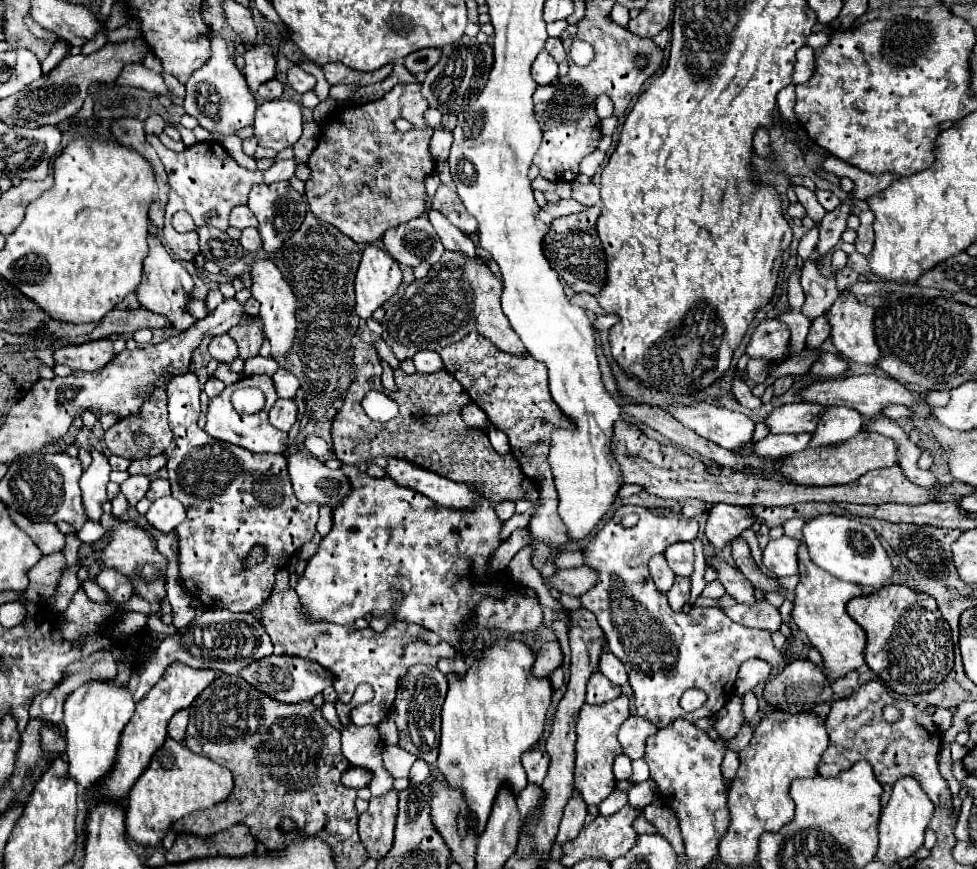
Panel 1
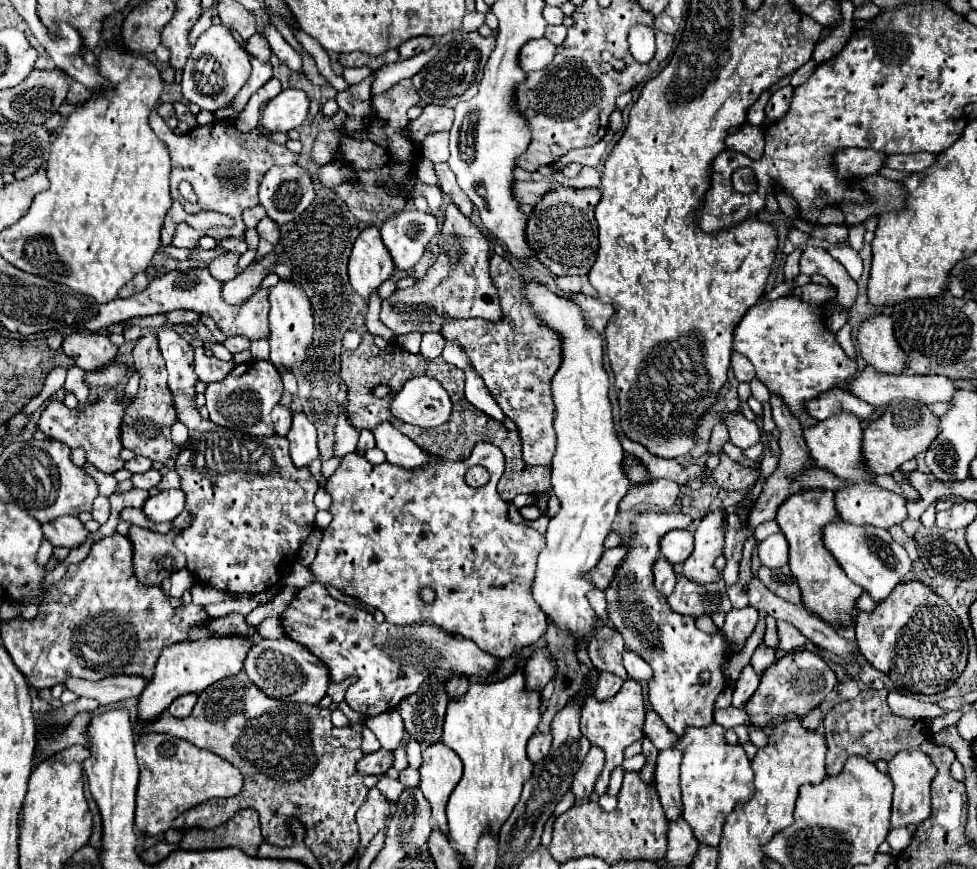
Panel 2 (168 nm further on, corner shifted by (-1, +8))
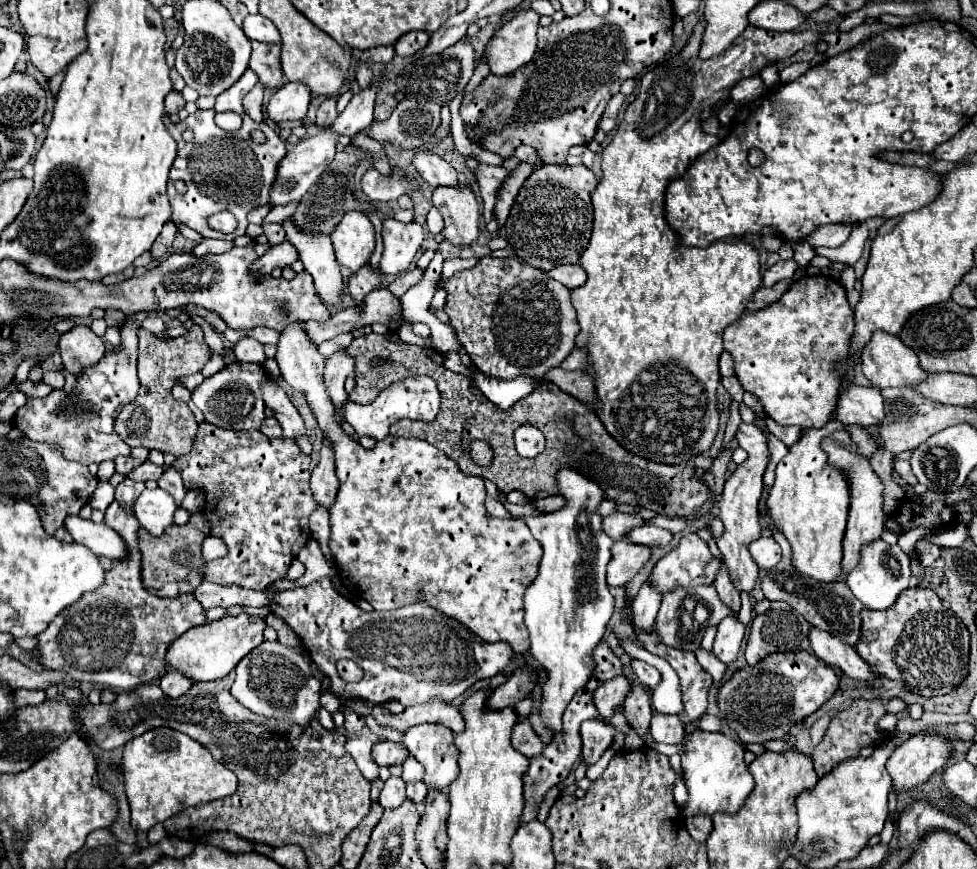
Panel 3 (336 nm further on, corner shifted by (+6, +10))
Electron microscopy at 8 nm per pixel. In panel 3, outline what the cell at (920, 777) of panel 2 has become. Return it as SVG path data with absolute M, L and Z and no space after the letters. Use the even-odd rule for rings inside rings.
M917 734L899 744L887 760L893 792L913 792L949 760L949 740L935 734Z

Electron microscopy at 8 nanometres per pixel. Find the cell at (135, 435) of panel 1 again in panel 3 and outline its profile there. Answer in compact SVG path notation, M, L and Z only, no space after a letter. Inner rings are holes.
M193 326L187 336L173 338L169 342L159 342L151 332L139 330L139 394L127 404L115 418L115 432L127 442L127 446L143 446L147 450L159 450L163 454L173 454L175 458L185 456L191 450L191 442L197 432L197 420L187 404L177 402L171 396L175 380L183 374L199 372L209 360L209 346L203 340L201 326Z

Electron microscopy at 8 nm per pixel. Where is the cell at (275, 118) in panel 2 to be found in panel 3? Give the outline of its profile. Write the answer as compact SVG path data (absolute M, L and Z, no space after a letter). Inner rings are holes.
M287 82L271 96L265 112L273 122L303 120L309 108L309 100L311 100L311 92L305 84Z

